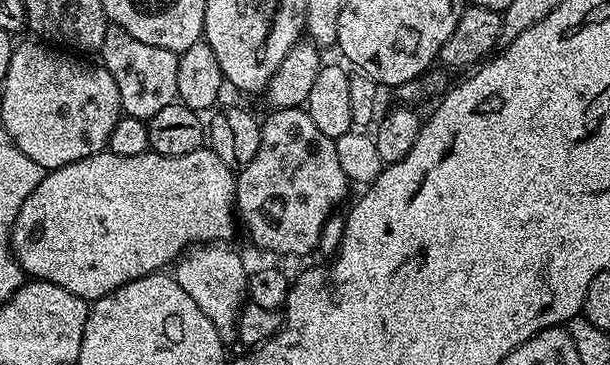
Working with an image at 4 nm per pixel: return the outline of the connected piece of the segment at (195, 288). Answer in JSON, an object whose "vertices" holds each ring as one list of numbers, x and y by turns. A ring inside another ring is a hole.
{"vertices":[[195,244,183,251,179,255,173,266,173,277,177,284,181,284,181,288,185,288,185,292,196,302,197,308,201,308,201,312,205,312,205,316,209,316,209,320,213,324,213,328,217,328,217,332,222,336,224,343,231,344,236,341,235,325,239,319,239,311,245,305,247,298,247,275,249,266,243,263,243,258,235,250,230,250,227,244]]}

